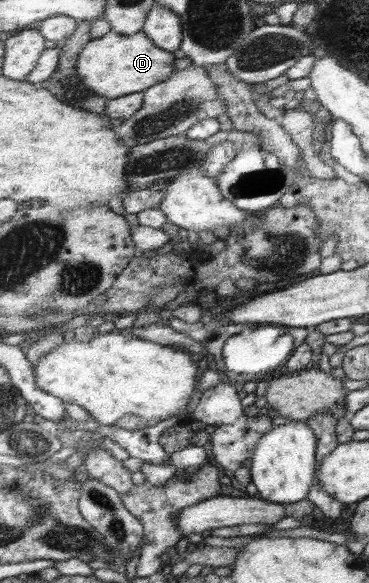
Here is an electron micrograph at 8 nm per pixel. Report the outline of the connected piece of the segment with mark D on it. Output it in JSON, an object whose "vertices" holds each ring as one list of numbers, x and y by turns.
{"vertices":[[110,30,99,38,92,38,79,54,76,70,83,85,95,95,107,100,144,93,154,85,167,81,178,69,166,69,174,65,174,55,160,49,143,31,131,36]]}

